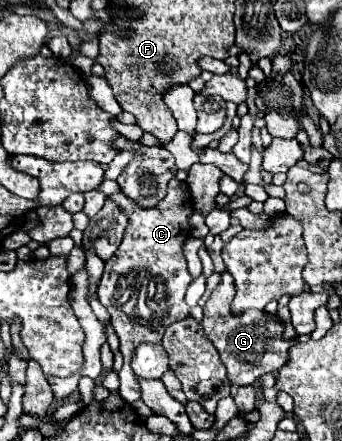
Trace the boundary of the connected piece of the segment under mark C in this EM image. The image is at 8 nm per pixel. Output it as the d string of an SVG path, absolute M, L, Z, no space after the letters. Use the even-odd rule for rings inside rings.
M176 178L170 180L166 198L160 200L158 206L154 208L140 208L124 194L114 194L110 198L116 200L120 208L124 208L130 224L124 232L120 248L104 266L104 274L98 286L98 300L110 314L110 322L120 338L120 352L124 354L124 366L118 372L120 396L128 404L134 404L136 400L140 400L140 386L130 368L130 358L136 346L142 342L160 344L164 330L172 322L184 320L190 314L184 302L184 294L192 282L192 276L186 268L182 246L184 240L190 236L188 216L192 214L192 204L190 204L188 186ZM140 310L154 310L154 330L138 324Z

